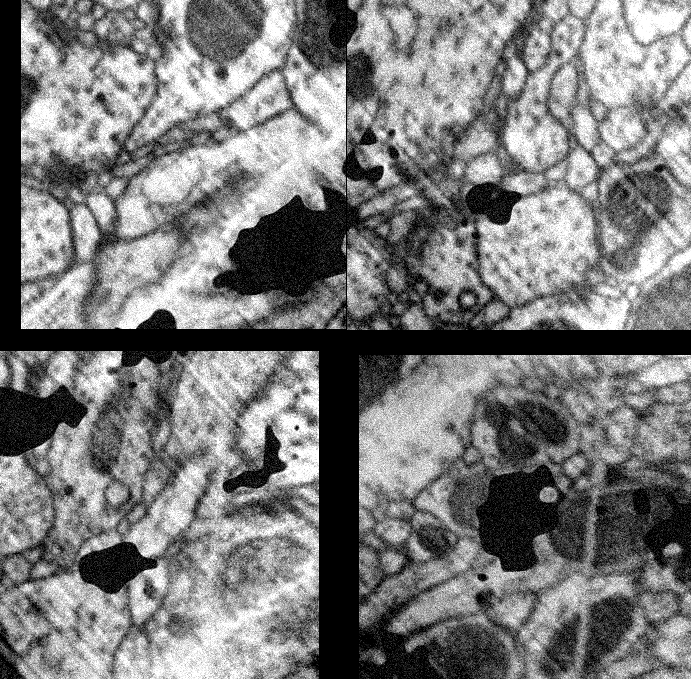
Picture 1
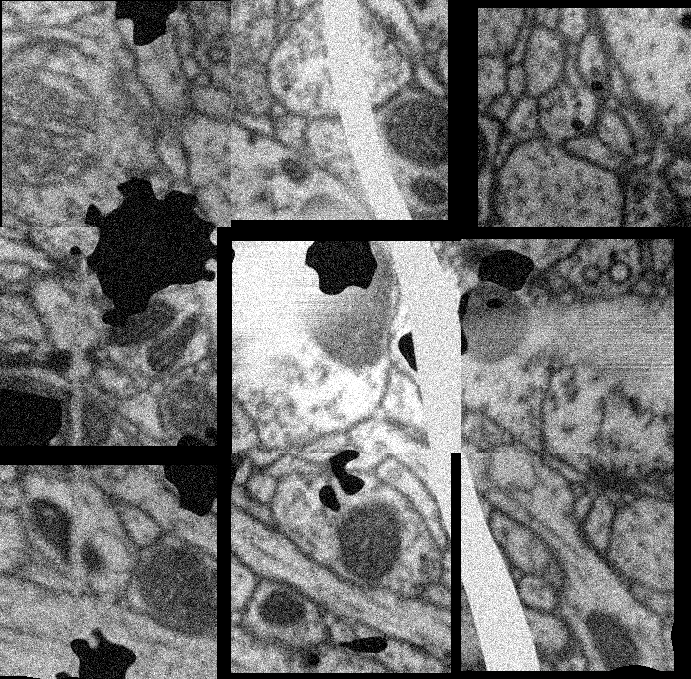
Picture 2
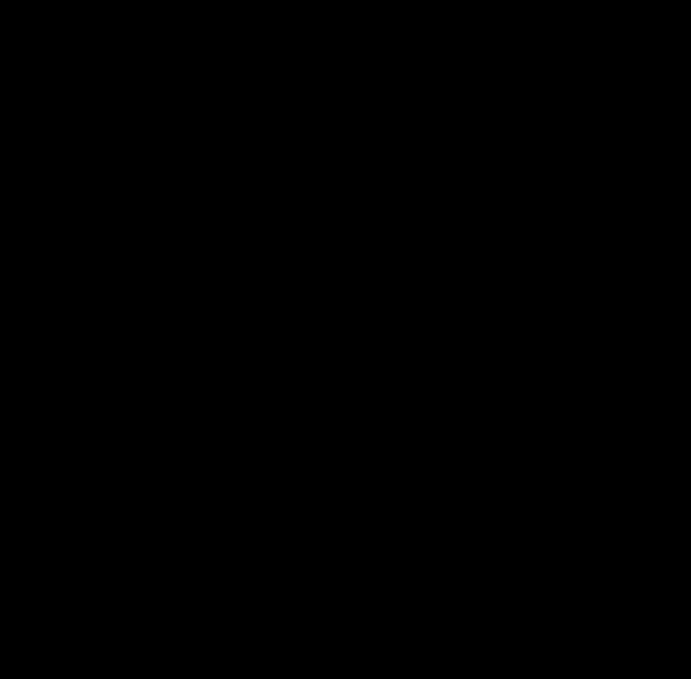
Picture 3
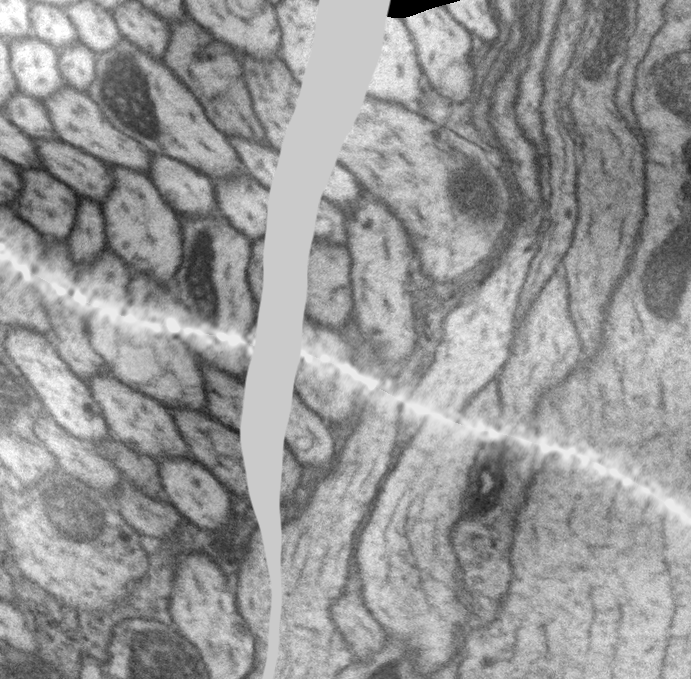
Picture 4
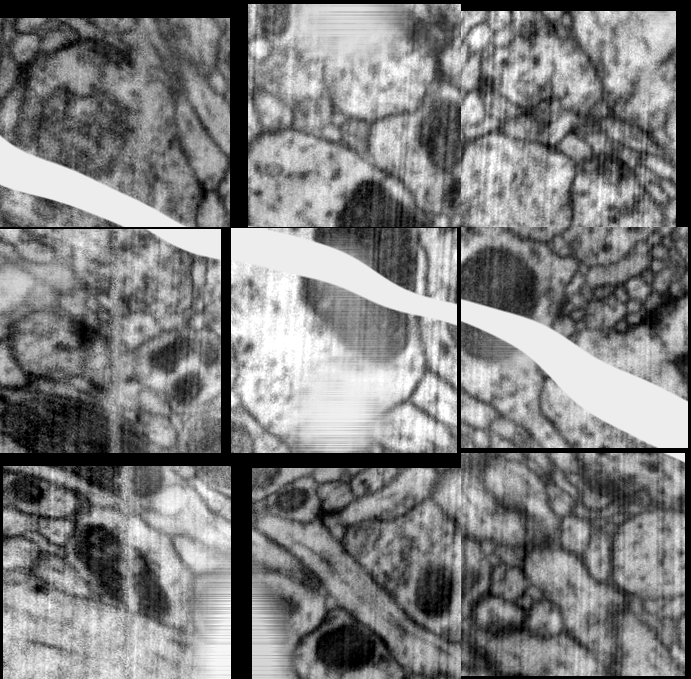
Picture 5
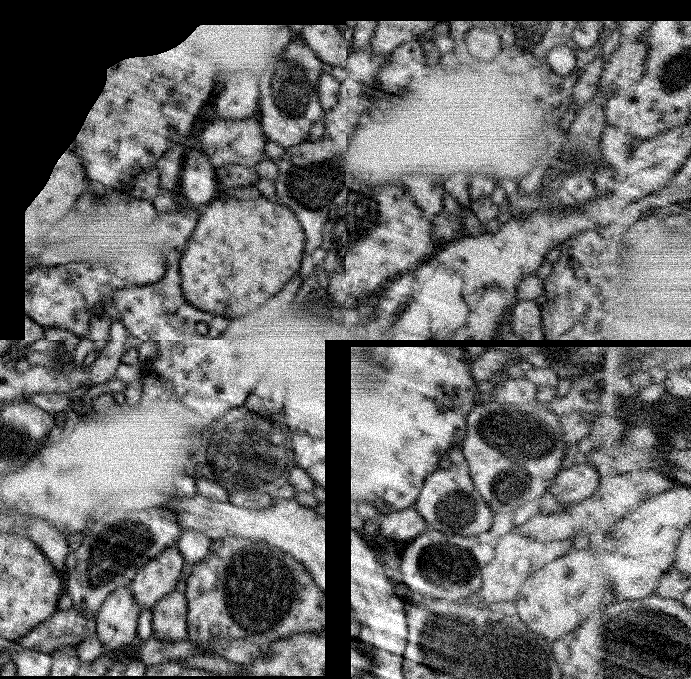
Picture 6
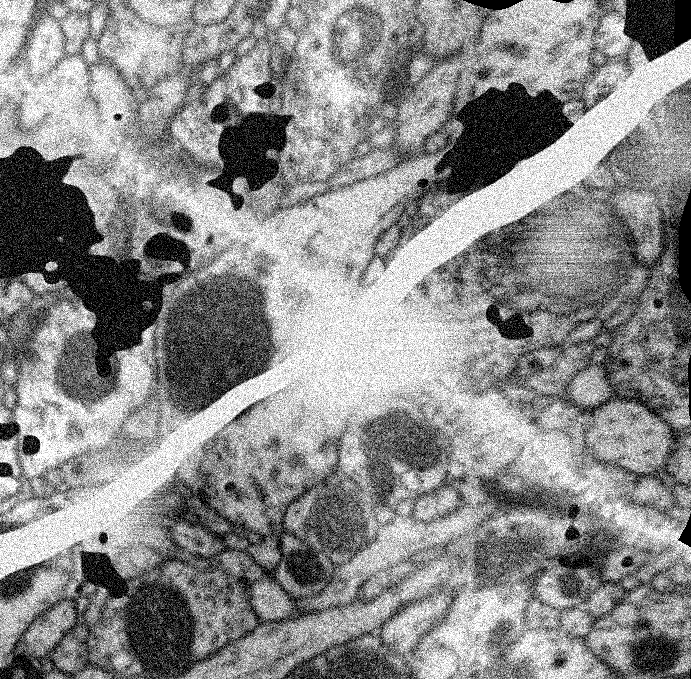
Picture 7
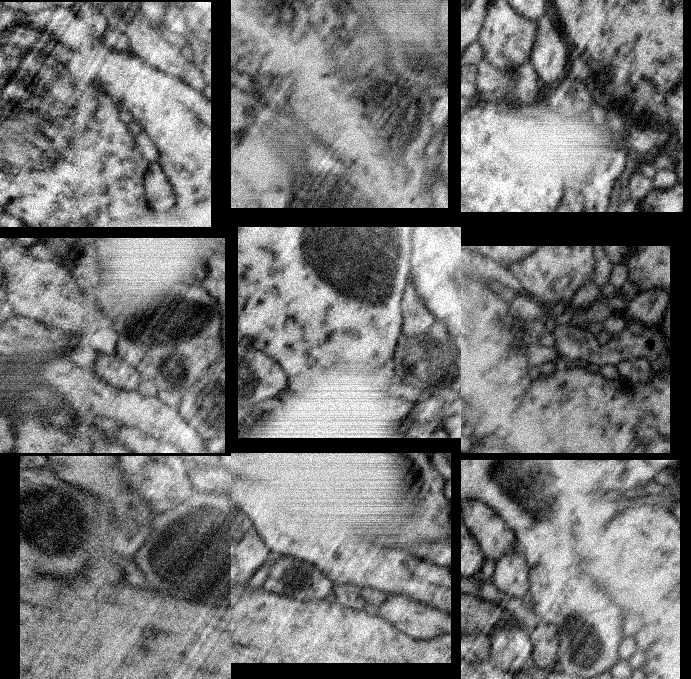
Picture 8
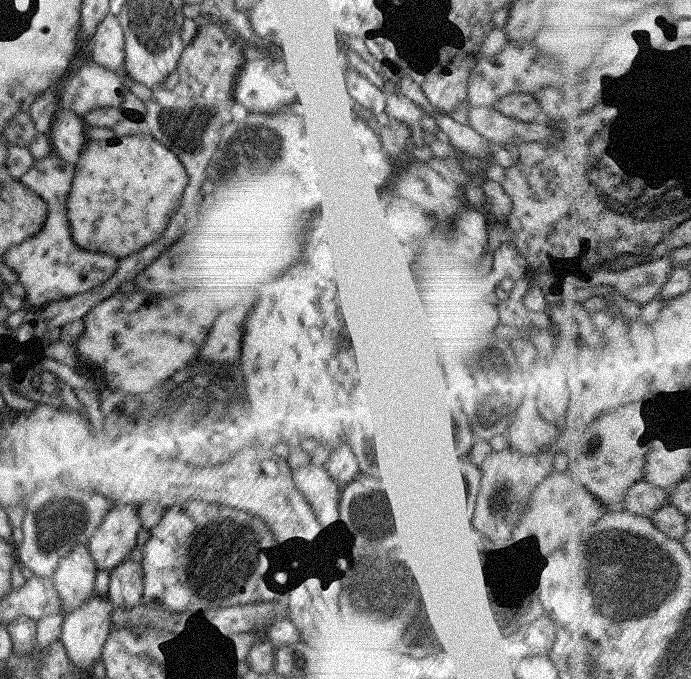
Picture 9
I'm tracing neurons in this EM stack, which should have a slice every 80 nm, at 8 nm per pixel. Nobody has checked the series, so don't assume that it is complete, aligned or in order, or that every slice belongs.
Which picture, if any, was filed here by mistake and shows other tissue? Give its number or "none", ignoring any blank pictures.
4

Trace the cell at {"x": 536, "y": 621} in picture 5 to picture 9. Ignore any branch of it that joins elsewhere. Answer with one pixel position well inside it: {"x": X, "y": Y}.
{"x": 74, "y": 580}

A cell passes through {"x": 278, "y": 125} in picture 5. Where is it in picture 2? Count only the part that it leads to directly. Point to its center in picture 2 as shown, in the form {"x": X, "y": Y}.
{"x": 207, "y": 100}

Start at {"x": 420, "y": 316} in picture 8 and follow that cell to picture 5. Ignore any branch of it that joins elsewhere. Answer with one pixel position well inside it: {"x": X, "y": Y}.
{"x": 438, "y": 398}

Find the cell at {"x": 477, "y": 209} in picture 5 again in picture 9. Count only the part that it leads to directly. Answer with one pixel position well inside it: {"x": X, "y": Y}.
{"x": 123, "y": 194}

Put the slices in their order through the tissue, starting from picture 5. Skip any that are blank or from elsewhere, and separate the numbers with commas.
5, 1, 2, 7, 8, 6, 9

